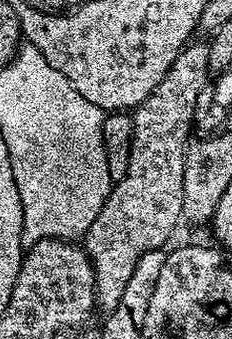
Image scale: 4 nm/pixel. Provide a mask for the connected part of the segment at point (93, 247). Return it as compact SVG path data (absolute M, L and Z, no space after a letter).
M189 42L174 58L174 66L166 70L166 78L131 113L134 122L134 142L130 150L130 166L126 166L126 178L115 181L112 193L106 198L98 218L82 238L82 247L92 259L92 269L96 275L96 303L105 313L112 312L122 299L126 282L138 266L138 258L155 248L163 249L164 243L172 236L172 231L182 224L182 174L184 173L184 152L190 143L192 119L196 116L196 107L200 104L200 95L210 84L210 50L207 43Z

